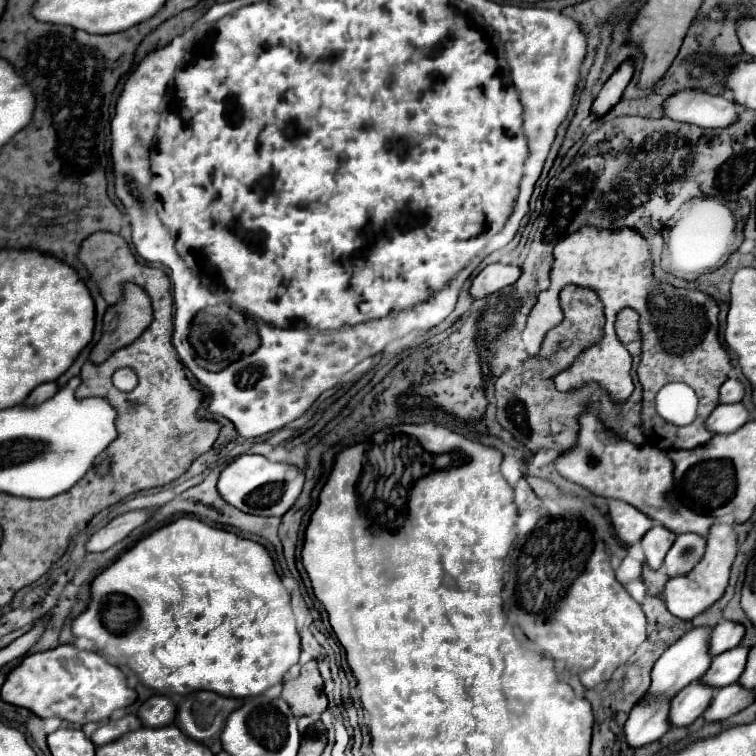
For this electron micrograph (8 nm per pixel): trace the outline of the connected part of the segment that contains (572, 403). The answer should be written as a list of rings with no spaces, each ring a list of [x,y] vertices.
[[[566,286],[562,290],[562,310],[564,320],[556,324],[556,328],[548,330],[542,340],[542,348],[534,358],[528,358],[516,368],[506,368],[496,380],[496,400],[498,400],[498,422],[526,448],[558,448],[564,452],[574,446],[578,436],[578,414],[584,410],[592,410],[604,422],[608,432],[620,436],[634,444],[642,445],[647,438],[637,425],[641,425],[642,386],[637,376],[637,368],[641,361],[641,333],[639,314],[634,310],[622,310],[616,318],[616,334],[618,340],[630,352],[633,363],[631,375],[636,388],[624,404],[614,404],[609,394],[599,385],[589,383],[571,392],[560,392],[554,384],[554,376],[568,368],[580,352],[590,348],[602,338],[604,328],[604,306],[596,292],[584,286]]]

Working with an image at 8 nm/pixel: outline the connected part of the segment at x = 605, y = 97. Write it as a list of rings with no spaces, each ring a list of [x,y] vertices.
[[[628,58],[628,60],[624,60],[624,62],[618,66],[618,70],[616,70],[616,72],[608,78],[608,82],[602,86],[598,98],[596,98],[594,104],[592,104],[592,112],[598,114],[598,116],[602,116],[602,114],[606,114],[612,106],[616,106],[616,104],[620,102],[620,98],[622,98],[624,88],[630,84],[632,76],[634,76],[634,60]]]

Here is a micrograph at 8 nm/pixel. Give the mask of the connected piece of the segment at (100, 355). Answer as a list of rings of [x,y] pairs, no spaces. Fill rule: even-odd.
[[[124,284],[124,300],[110,306],[104,314],[102,338],[92,348],[90,360],[94,364],[106,362],[116,350],[132,344],[152,322],[150,296],[136,284]]]

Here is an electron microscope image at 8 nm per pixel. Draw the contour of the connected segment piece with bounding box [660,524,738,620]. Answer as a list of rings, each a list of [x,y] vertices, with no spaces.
[[[714,524],[708,534],[708,546],[706,546],[706,554],[704,554],[702,562],[690,574],[670,578],[666,582],[660,598],[664,600],[668,612],[672,612],[680,620],[690,620],[690,618],[702,614],[704,610],[708,610],[716,600],[720,600],[724,596],[728,580],[730,580],[730,568],[736,558],[736,544],[738,544],[738,534],[732,526]]]

